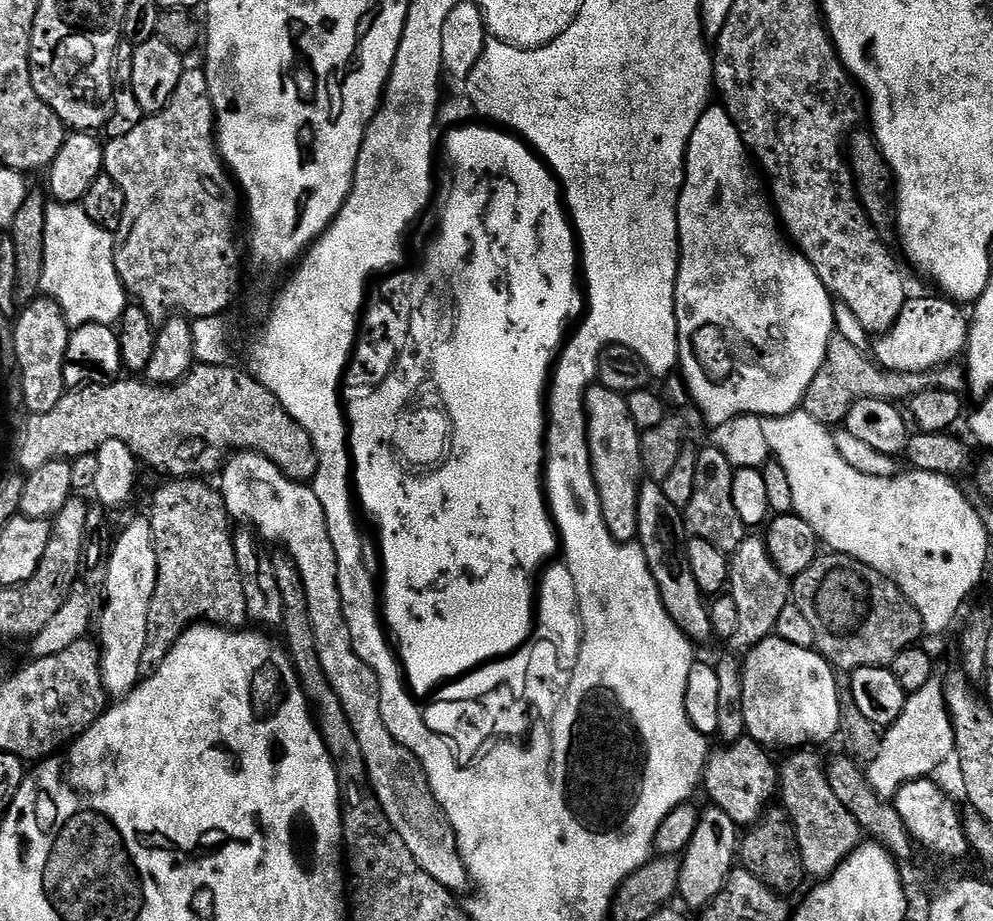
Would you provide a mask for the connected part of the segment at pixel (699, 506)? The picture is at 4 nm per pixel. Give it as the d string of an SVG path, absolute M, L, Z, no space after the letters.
M707 446L696 456L692 464L692 493L688 496L688 505L683 505L684 527L689 537L710 542L718 550L733 553L742 546L746 535L746 525L734 507L734 482L737 473L722 450Z

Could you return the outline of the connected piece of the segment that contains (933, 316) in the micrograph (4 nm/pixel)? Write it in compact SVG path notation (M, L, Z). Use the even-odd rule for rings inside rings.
M913 295L905 300L902 314L898 314L894 326L875 337L870 352L881 368L887 368L890 372L932 372L965 355L969 317L957 301L935 295Z

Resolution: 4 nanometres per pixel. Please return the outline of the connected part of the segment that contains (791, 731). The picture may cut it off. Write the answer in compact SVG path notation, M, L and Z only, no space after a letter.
M769 638L756 644L743 657L744 705L746 706L747 735L769 750L788 748L796 750L805 747L807 741L822 744L839 735L839 690L838 676L835 671L796 672L796 665L810 665L815 655L802 646L792 645L779 638Z

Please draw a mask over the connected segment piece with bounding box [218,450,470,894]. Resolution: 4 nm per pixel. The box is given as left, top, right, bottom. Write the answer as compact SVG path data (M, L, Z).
M243 450L229 455L218 479L218 491L224 497L229 517L233 521L241 520L240 524L255 532L261 541L276 544L272 546L279 546L287 552L298 574L302 574L318 659L322 662L322 670L326 670L330 686L334 686L334 694L338 694L338 702L342 702L342 710L346 710L346 718L350 718L354 738L358 738L366 762L368 782L390 826L398 830L402 842L406 842L410 854L414 854L418 866L422 866L430 878L442 882L449 892L460 894L464 887L469 887L470 881L456 845L452 823L434 798L416 755L401 746L384 725L380 683L372 667L352 645L342 610L342 594L338 590L338 558L334 554L334 542L330 542L320 492L307 483L291 480L282 474L270 458Z

